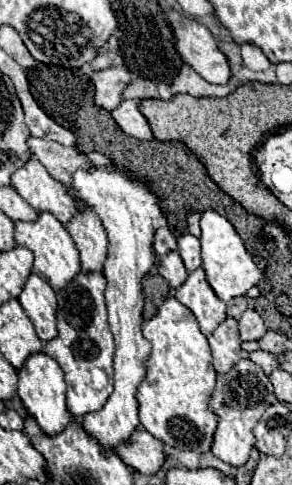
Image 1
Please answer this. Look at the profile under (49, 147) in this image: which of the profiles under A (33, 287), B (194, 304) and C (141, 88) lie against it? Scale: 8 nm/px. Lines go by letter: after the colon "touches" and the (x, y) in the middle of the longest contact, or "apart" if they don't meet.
A: apart
B: apart
C: apart

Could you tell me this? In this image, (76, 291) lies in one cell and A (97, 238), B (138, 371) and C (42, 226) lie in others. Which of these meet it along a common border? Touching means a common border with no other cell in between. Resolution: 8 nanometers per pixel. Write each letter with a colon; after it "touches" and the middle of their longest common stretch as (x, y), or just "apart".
A: touches (91, 272)
B: touches (114, 351)
C: touches (69, 282)

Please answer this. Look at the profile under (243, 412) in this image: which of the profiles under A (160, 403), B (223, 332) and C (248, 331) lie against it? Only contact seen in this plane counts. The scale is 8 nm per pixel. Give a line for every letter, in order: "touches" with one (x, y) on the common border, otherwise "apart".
A: touches (213, 412)
B: touches (231, 368)
C: apart

